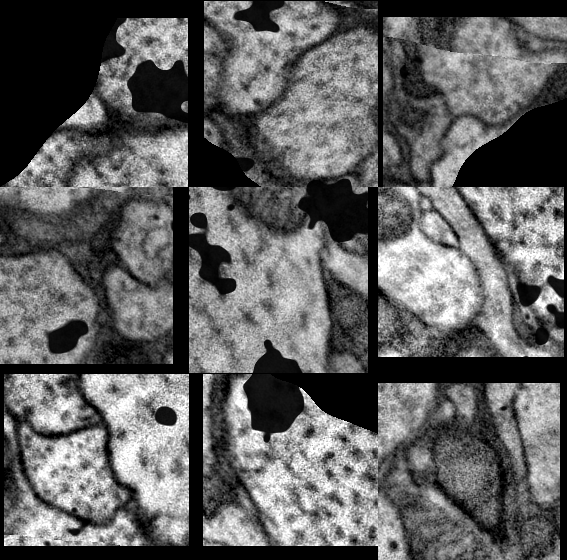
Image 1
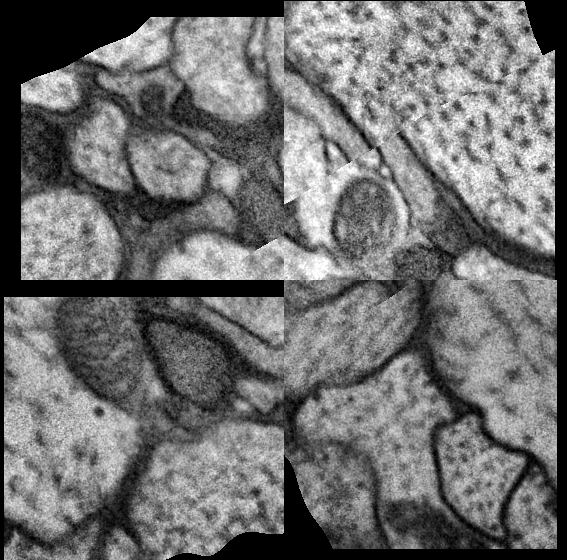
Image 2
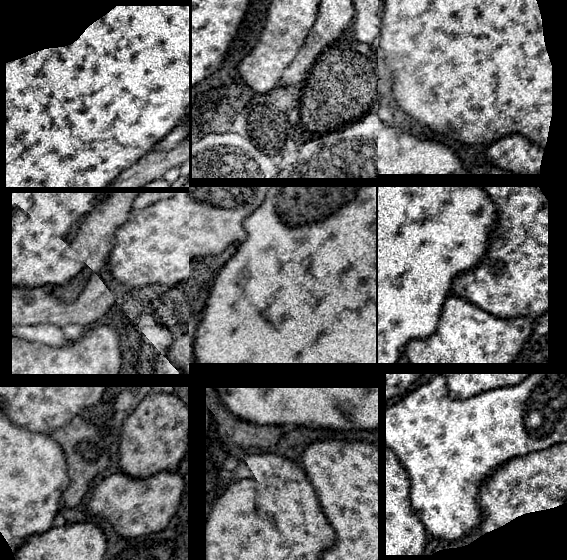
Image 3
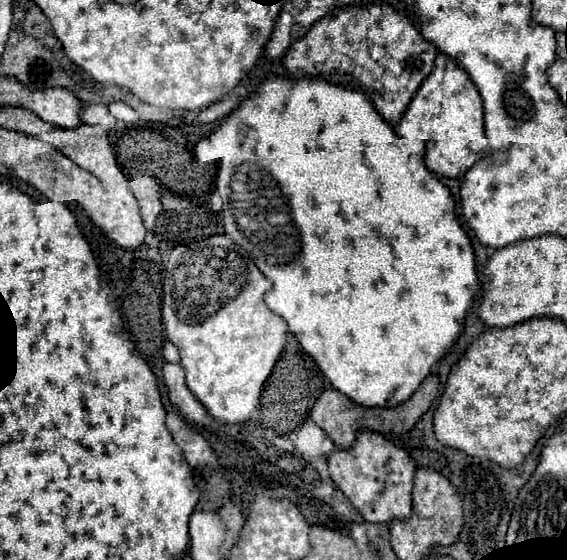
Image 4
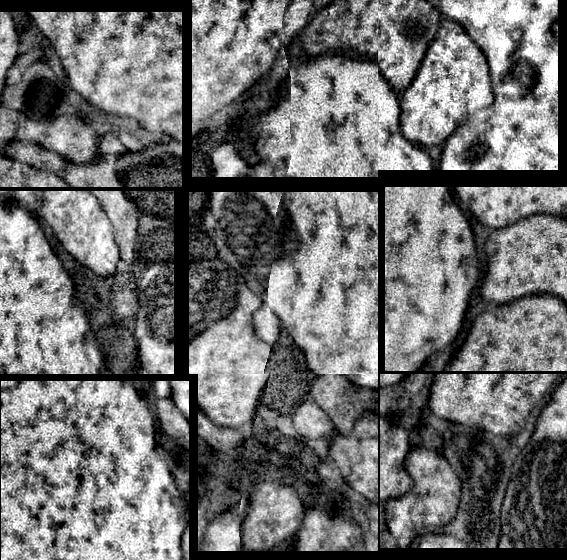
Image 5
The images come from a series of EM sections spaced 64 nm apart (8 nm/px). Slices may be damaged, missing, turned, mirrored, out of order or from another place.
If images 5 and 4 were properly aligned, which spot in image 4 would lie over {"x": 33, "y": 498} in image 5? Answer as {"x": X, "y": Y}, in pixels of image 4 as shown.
{"x": 45, "y": 472}

